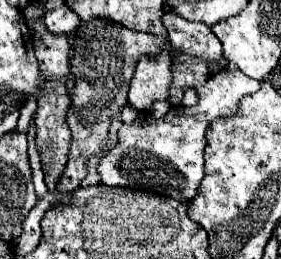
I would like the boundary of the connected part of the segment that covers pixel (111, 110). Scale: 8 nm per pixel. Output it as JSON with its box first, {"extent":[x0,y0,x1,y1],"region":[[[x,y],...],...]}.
{"extent":[56,19,164,195],"region":[[[92,19],[82,21],[68,35],[68,43],[72,49],[70,73],[74,75],[74,91],[66,115],[66,123],[72,135],[70,153],[62,179],[56,187],[62,195],[68,195],[80,187],[80,181],[86,177],[88,157],[108,147],[108,125],[112,121],[112,115],[120,113],[120,109],[128,103],[126,93],[140,55],[156,55],[162,49],[164,39],[130,31],[110,19]]]}

